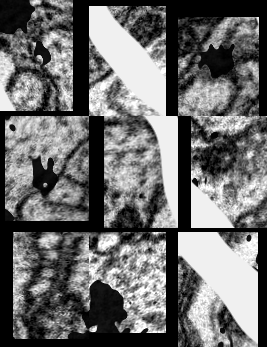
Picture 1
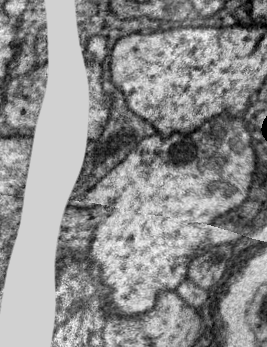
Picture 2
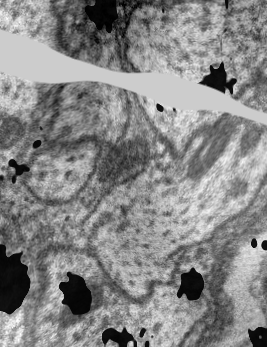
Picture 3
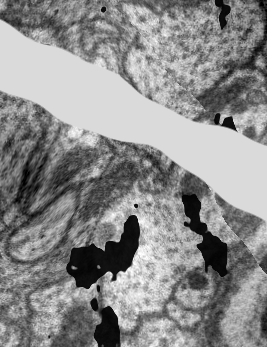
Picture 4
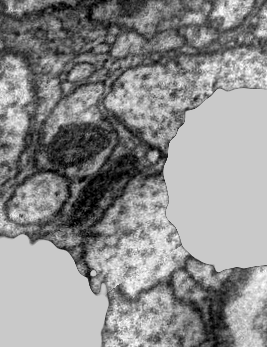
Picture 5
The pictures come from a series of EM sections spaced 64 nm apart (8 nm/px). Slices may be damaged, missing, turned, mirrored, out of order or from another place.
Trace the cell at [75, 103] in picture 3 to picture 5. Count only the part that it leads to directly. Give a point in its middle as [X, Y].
[74, 140]

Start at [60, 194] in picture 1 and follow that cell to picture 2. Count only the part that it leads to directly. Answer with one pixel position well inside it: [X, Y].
[196, 297]

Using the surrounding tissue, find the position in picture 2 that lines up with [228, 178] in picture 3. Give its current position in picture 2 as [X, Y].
[212, 177]

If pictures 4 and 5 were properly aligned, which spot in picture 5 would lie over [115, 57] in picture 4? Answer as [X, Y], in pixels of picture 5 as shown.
[98, 99]

